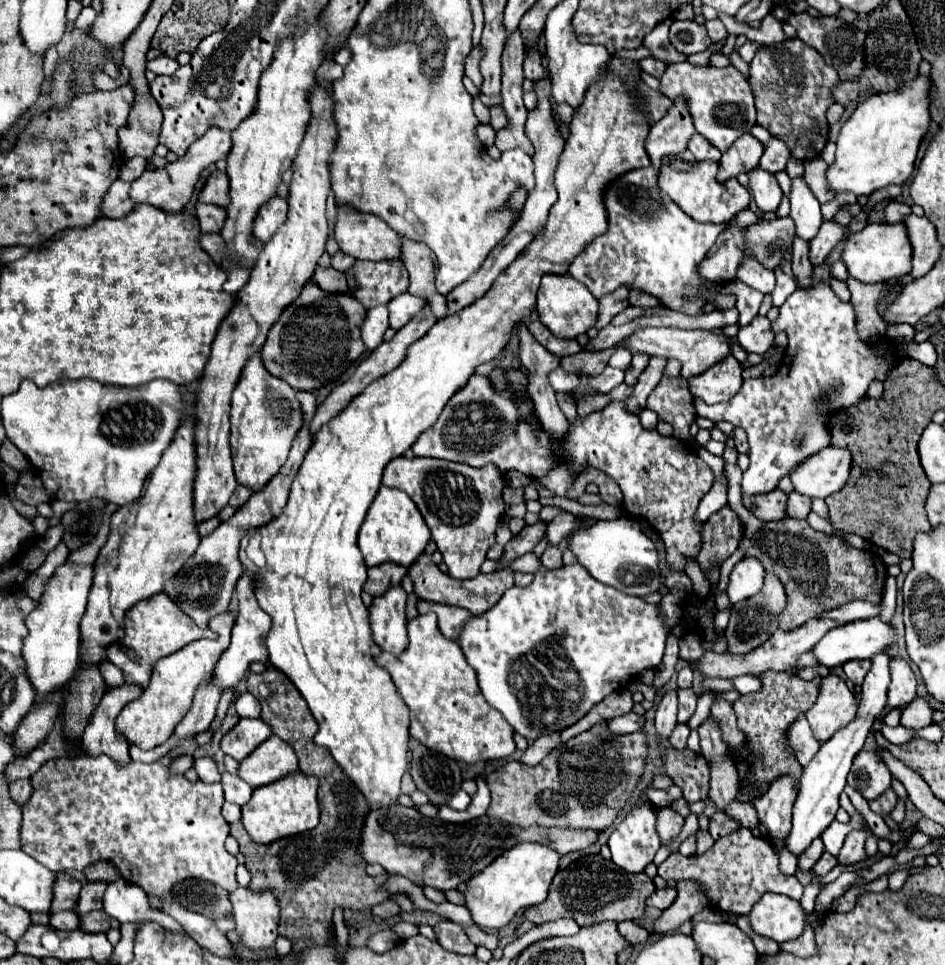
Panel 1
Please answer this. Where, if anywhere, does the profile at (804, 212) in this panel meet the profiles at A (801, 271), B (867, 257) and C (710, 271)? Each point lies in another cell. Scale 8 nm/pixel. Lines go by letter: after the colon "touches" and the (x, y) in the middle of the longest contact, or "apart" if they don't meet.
A: touches (802, 238)
B: apart
C: touches (794, 224)

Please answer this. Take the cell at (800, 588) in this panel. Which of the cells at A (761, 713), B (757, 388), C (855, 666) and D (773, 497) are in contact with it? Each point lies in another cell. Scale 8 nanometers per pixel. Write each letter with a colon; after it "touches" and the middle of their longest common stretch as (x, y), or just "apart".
A: apart
B: touches (740, 482)
C: apart
D: touches (755, 515)

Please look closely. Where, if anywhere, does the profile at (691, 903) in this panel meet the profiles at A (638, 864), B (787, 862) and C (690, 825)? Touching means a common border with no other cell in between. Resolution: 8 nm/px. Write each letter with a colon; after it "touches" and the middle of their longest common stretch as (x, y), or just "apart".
A: apart
B: apart
C: apart

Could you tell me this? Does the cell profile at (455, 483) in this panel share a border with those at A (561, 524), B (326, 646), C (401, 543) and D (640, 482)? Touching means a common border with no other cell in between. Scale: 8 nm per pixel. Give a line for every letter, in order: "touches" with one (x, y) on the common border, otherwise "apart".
A: apart
B: touches (386, 465)
C: touches (414, 505)
D: touches (462, 463)

